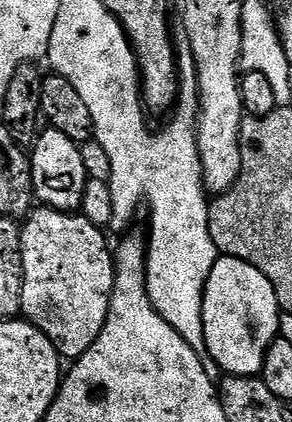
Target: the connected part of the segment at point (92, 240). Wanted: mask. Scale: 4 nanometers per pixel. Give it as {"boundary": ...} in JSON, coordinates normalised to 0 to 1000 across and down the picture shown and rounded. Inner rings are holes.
{"boundary":[[[134,486],[86,526],[72,538],[75,754],[140,780],[219,853],[264,853],[332,808],[366,758],[394,664],[384,588],[366,588],[356,540],[318,533],[281,505],[185,500]]]}

